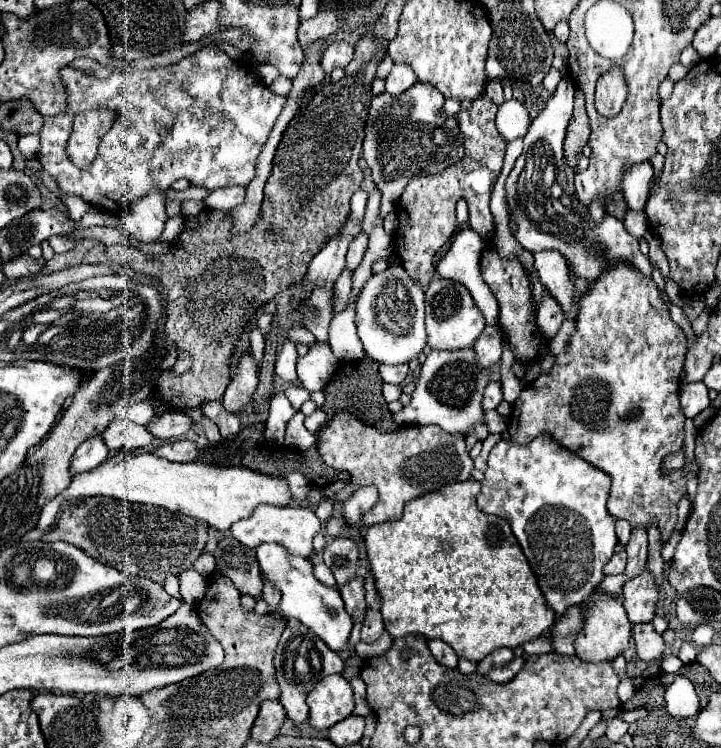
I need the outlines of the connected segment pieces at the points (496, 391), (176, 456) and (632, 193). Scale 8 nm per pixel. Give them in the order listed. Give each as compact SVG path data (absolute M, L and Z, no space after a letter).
M492 381L490 387L486 387L486 391L484 391L482 405L486 407L486 411L490 411L490 409L496 409L500 403L502 403L502 385L498 381L496 383Z
M176 441L176 443L166 443L158 449L154 449L152 453L162 459L168 459L168 461L190 463L190 461L198 459L198 445L192 441Z
M640 163L630 167L624 177L622 177L622 193L626 197L626 203L630 209L642 211L648 195L650 195L650 185L652 185L654 169L650 163Z

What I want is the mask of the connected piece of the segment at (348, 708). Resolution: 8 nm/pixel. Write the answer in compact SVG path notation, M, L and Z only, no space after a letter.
M342 675L324 677L310 693L308 693L310 715L308 721L314 729L330 729L338 721L346 719L354 711L352 687Z

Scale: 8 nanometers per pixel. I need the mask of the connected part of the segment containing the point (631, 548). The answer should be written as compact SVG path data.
M640 527L632 529L630 541L626 545L626 553L628 553L628 565L626 565L626 571L624 571L624 579L630 579L630 577L636 577L642 571L642 567L646 567L646 561L648 561L648 533L642 531Z

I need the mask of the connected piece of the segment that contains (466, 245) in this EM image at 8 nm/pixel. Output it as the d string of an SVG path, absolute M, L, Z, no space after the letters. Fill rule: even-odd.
M464 227L464 229L460 229L460 231L454 235L452 245L450 245L448 253L442 257L442 261L438 263L436 271L438 271L440 277L456 279L456 281L460 281L462 285L466 285L468 291L470 291L472 297L474 297L476 307L484 313L486 323L488 323L488 325L498 325L498 303L496 303L496 299L494 299L494 293L490 291L490 287L488 287L488 285L484 283L484 279L482 279L482 265L480 265L480 261L482 261L482 249L484 249L484 247L486 247L486 241L484 241L478 233L474 233L470 227Z

